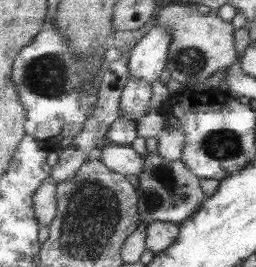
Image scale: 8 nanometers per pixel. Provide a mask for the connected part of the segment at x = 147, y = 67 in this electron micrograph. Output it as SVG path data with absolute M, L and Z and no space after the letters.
M149 27L149 32L130 51L130 78L143 80L151 85L161 81L161 75L169 66L172 35L167 28Z

